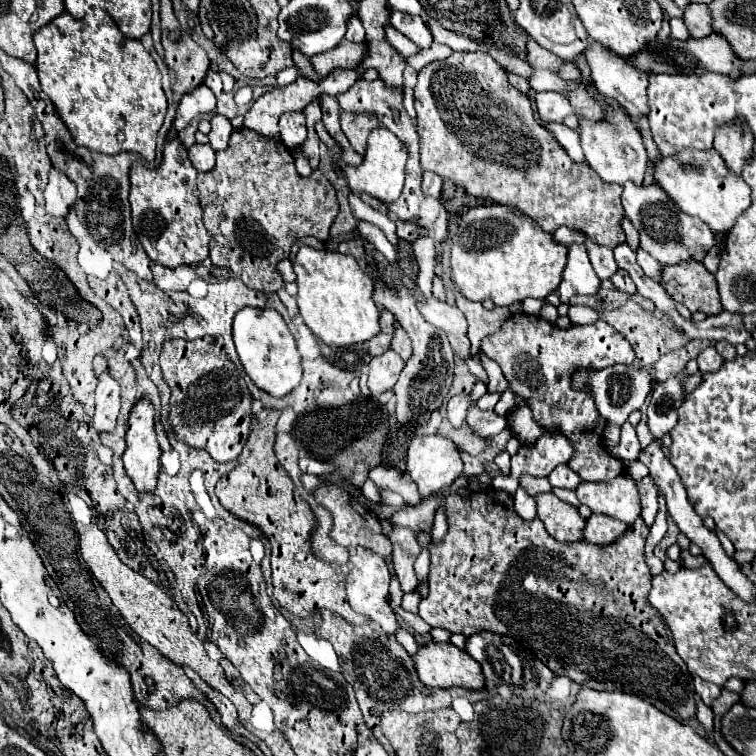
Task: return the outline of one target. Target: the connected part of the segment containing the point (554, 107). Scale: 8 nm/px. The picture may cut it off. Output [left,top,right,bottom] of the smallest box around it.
[536,92,574,122]

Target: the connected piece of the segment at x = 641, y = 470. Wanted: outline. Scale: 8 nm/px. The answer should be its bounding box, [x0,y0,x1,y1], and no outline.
[622,460,648,480]

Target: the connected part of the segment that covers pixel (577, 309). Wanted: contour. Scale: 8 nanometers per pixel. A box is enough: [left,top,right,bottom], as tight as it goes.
[567,305,599,324]

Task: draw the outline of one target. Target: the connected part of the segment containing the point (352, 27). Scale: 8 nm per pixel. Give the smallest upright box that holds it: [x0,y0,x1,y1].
[344,16,366,42]

